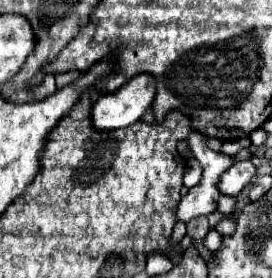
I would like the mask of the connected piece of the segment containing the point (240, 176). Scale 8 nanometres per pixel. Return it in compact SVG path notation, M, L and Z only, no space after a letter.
M236 161L222 177L220 177L220 193L222 195L238 195L244 187L252 183L256 177L256 165L252 161Z

